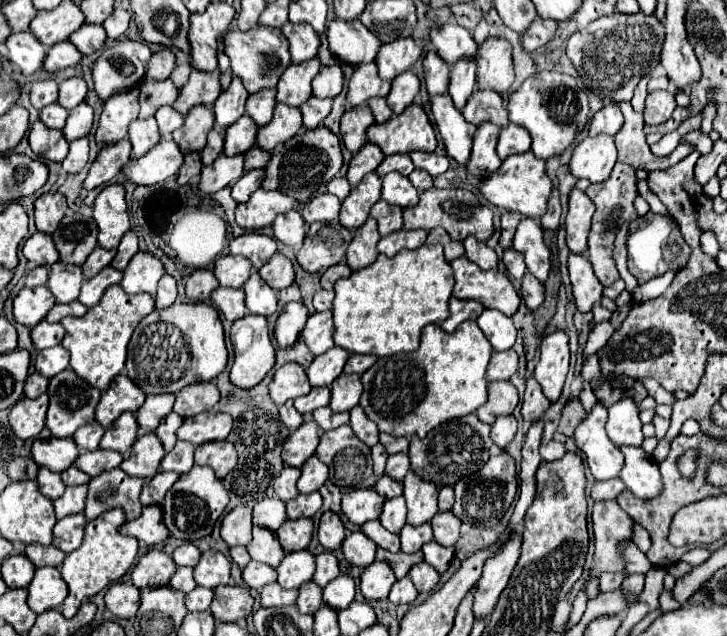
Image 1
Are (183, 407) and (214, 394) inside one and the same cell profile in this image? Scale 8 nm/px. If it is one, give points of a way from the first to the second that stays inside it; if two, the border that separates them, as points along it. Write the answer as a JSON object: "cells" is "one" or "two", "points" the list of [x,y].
{"cells":"one","points":[[198,403]]}

